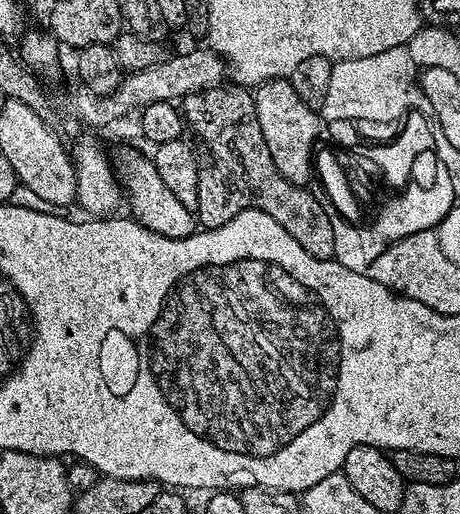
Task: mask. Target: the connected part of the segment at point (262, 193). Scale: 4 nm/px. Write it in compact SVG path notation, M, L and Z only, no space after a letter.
M219 159L213 163L209 166L206 164L199 171L199 199L195 217L201 229L223 227L244 209L262 209L271 215L271 219L280 223L301 244L303 251L311 256L318 257L320 261L328 261L338 252L339 240L337 241L337 233L333 230L334 218L330 210L324 204L321 206L316 195L308 193L308 188L293 185L283 179L272 159L240 159L229 166Z

